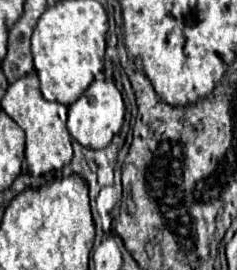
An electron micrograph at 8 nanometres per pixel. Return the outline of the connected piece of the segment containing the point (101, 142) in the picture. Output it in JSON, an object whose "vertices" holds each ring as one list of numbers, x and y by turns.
{"vertices":[[92,82,90,88,72,104,68,106,67,128,74,140,78,140,84,148,104,148,112,142,112,136,121,130,124,122,124,102,120,90,114,82]]}

